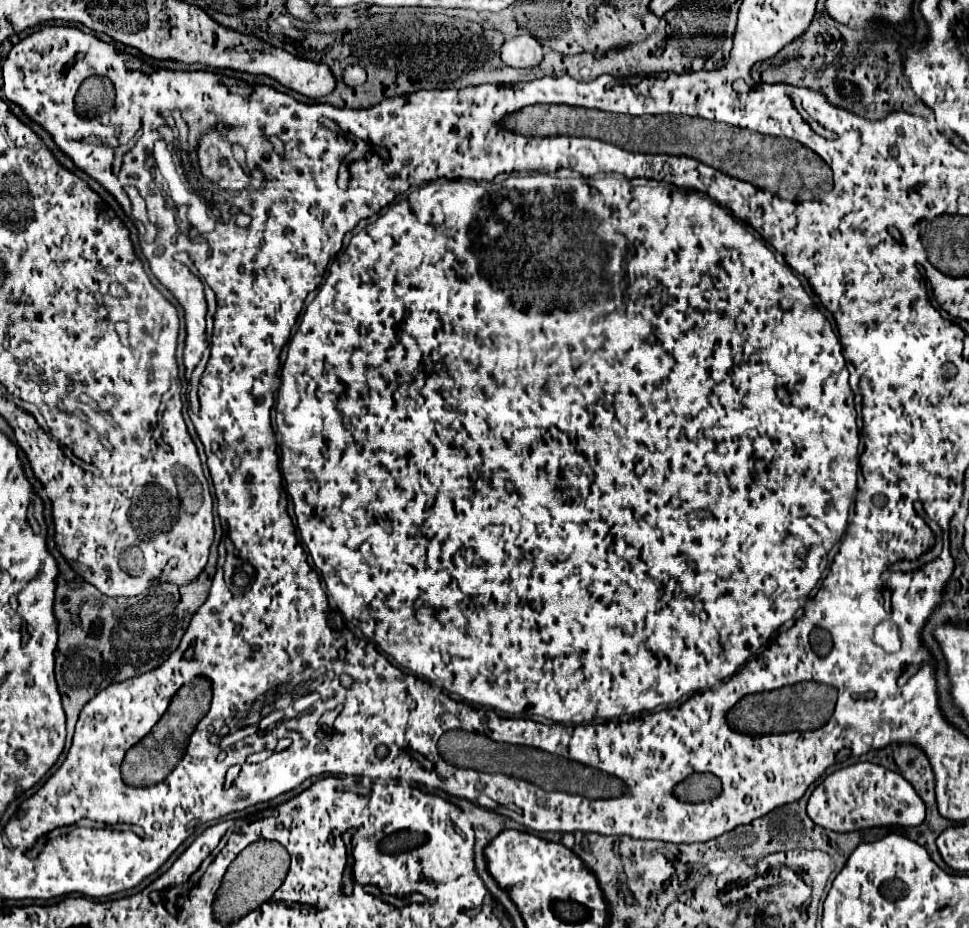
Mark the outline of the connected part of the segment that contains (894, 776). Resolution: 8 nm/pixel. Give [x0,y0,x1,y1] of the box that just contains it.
[807,762,926,833]

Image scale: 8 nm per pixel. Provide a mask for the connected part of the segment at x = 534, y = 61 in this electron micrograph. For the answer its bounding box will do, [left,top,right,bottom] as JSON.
[501,35,545,69]

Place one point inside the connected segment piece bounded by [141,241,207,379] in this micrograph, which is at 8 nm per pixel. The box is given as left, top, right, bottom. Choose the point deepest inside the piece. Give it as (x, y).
(188, 290)

